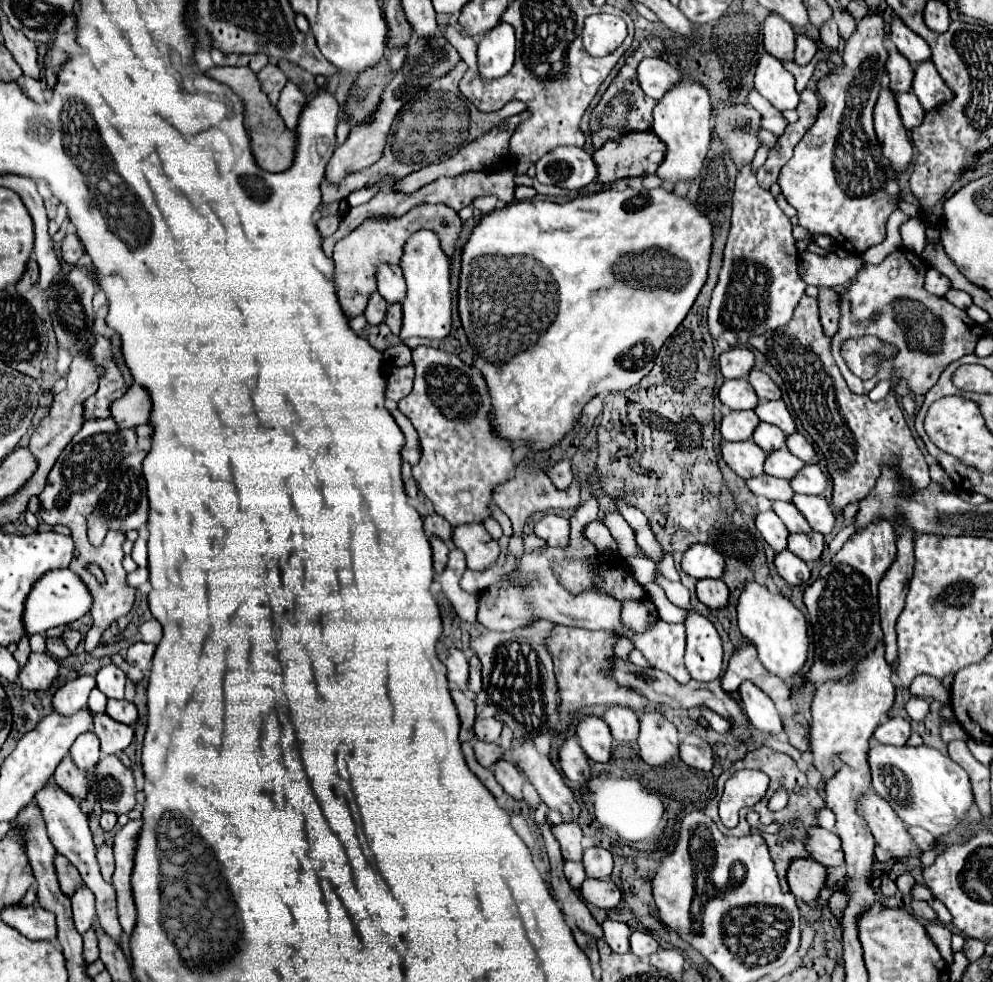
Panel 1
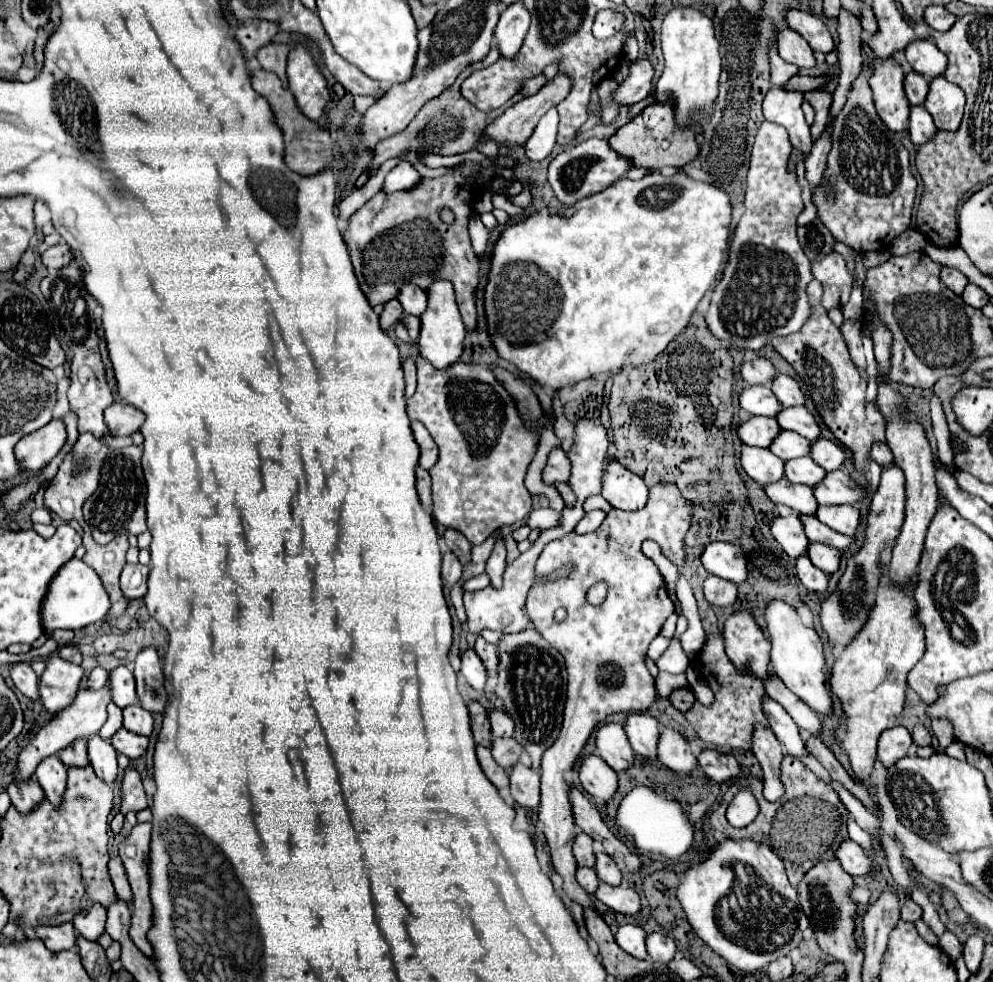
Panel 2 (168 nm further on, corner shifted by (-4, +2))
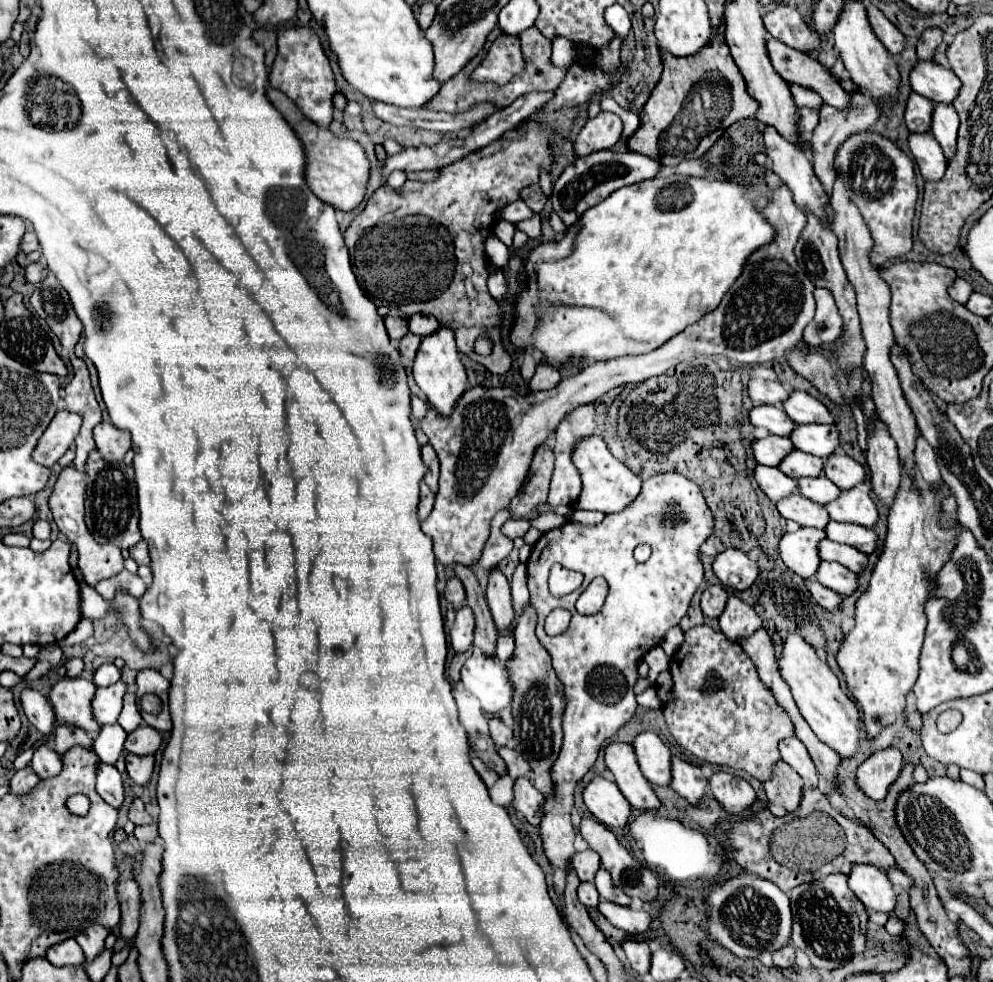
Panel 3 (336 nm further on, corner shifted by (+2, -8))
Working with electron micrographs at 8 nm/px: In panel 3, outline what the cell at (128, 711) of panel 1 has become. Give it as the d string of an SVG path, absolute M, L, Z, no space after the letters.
M141 725L141 729L135 729L127 735L125 749L133 755L155 755L161 747L163 737L149 725Z

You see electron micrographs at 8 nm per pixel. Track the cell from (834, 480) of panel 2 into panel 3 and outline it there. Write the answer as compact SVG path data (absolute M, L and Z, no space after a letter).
M863 487L843 491L841 497L831 501L829 505L825 505L825 509L833 521L857 523L857 525L867 527L867 529L871 529L879 519L877 505L869 497L869 491Z

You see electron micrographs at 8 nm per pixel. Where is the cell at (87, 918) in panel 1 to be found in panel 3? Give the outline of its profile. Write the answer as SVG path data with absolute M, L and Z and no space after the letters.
M91 925L87 931L83 931L81 935L77 935L77 943L81 945L85 957L91 961L93 957L97 957L97 953L103 953L105 949L105 939L107 939L109 931L101 925Z

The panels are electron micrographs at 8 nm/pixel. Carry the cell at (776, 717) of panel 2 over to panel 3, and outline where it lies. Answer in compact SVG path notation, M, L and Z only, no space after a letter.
M797 737L783 739L779 743L779 751L781 751L783 761L789 763L803 777L803 781L807 785L817 787L817 769L813 765L813 759L811 759L809 751L805 749L805 745Z

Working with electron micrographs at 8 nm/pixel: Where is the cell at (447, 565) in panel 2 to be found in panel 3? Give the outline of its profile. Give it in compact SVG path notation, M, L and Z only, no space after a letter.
M451 577L445 587L445 599L455 607L461 609L465 605L465 589L457 577Z

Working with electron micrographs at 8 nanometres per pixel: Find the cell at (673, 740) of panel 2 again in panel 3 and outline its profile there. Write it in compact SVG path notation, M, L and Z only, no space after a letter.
M673 757L671 771L673 771L671 787L691 805L701 805L707 795L707 783L709 783L703 771L679 757Z

